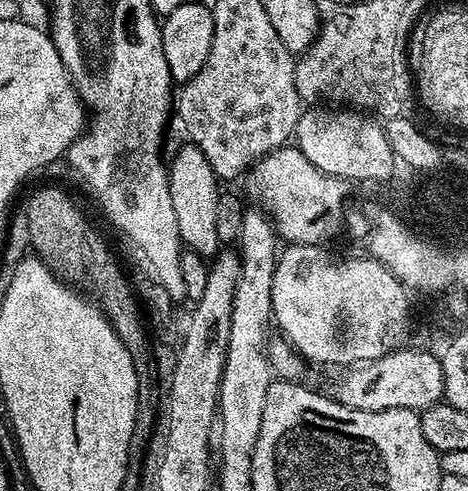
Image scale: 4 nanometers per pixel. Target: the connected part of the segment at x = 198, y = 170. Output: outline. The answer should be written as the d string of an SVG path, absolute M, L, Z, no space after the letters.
M184 142L177 150L176 157L170 160L168 185L170 202L174 202L174 218L178 218L181 245L187 251L197 252L199 256L215 257L222 248L218 238L218 198L222 184L216 179L210 162L206 162L206 154L202 154L196 144Z

